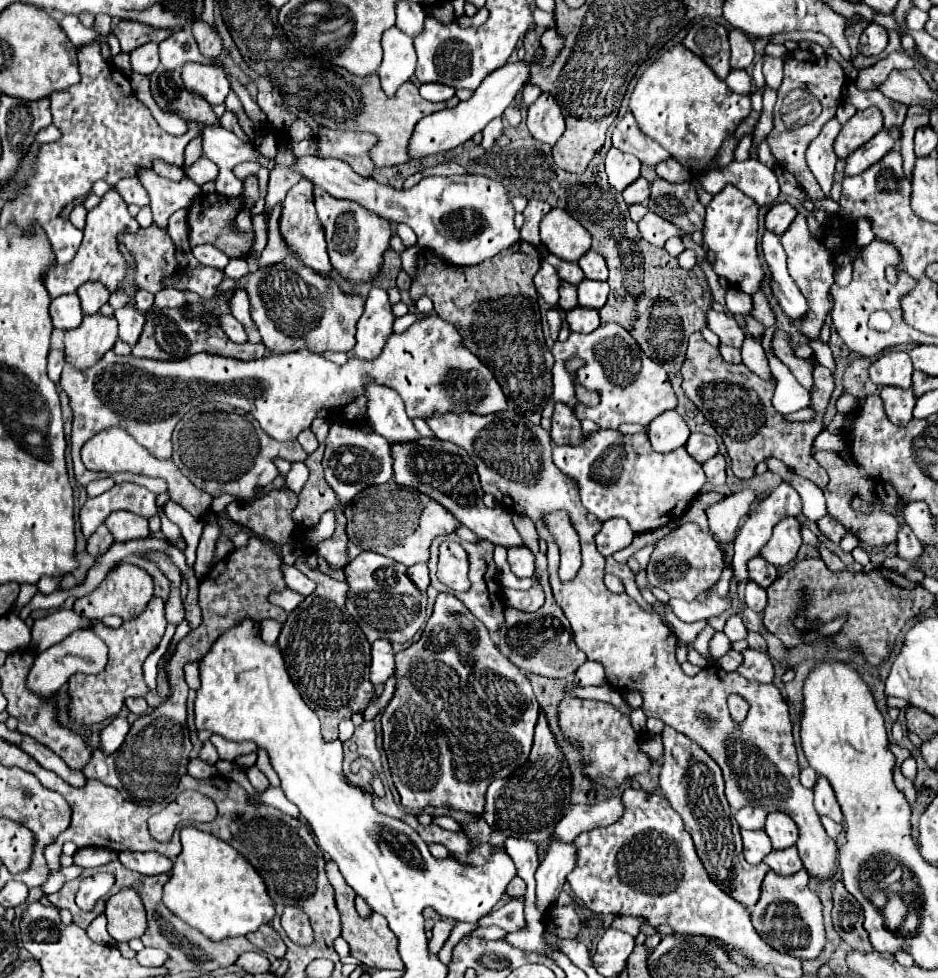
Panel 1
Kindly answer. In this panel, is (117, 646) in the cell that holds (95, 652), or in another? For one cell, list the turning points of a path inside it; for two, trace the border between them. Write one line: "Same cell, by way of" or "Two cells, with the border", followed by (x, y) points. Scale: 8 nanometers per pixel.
Two cells, with the border (67, 683), (70, 677), (73, 677), (76, 673), (95, 675), (105, 669), (108, 660), (107, 645), (91, 630)

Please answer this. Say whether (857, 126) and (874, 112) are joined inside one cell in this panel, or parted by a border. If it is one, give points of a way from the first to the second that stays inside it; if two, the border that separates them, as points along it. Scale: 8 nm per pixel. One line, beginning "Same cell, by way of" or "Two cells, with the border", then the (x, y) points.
Same cell, by way of (865, 124)

